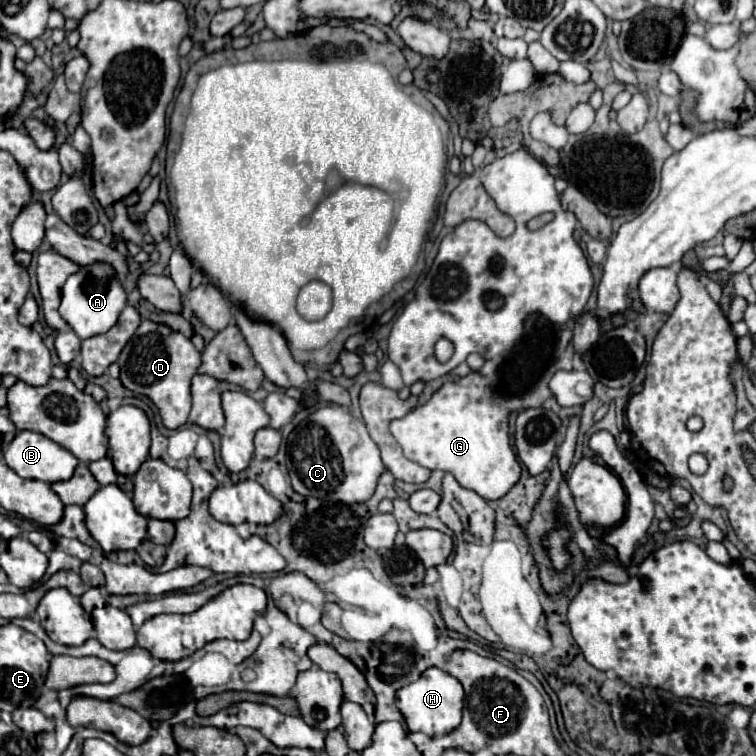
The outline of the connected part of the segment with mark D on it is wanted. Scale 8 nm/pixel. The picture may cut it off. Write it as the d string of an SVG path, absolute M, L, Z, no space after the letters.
M141 319L139 329L123 347L117 365L121 367L121 383L133 393L147 395L159 409L167 429L179 429L187 423L191 409L191 377L201 365L201 353L195 349L191 339L175 333L163 323Z

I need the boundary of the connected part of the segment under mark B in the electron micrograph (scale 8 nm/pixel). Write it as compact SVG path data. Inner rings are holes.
M19 431L15 439L11 441L9 449L5 451L5 463L23 479L37 479L37 481L47 481L47 483L57 483L57 481L67 481L73 477L75 467L79 459L63 449L59 443L51 441L49 437L35 433L35 431Z

